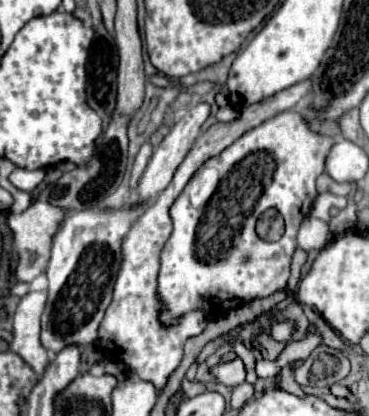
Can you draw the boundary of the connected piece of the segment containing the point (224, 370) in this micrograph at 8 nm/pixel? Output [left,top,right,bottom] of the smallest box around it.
[212,358,246,388]

